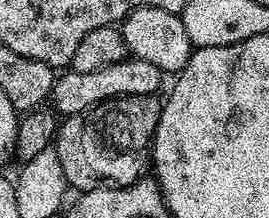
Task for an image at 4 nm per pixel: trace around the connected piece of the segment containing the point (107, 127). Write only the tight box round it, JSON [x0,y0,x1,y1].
[53,95,163,191]

